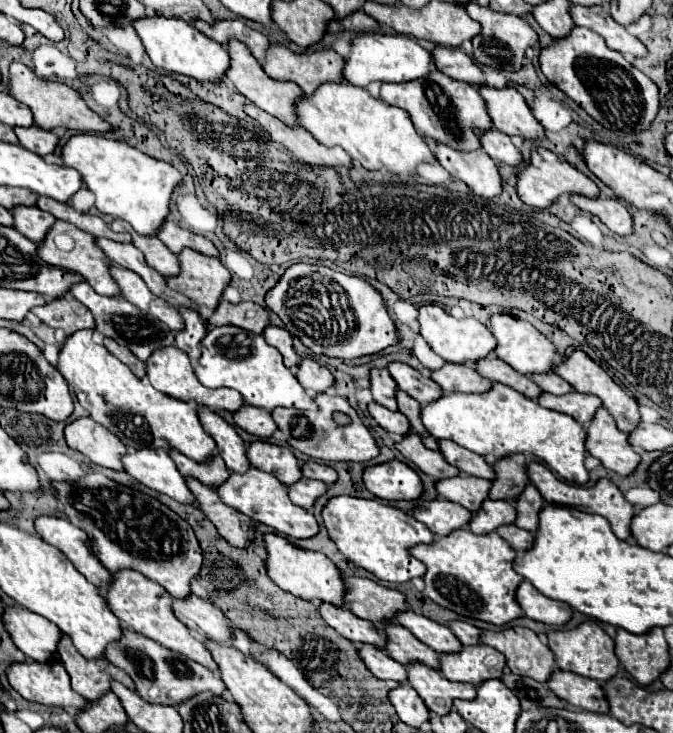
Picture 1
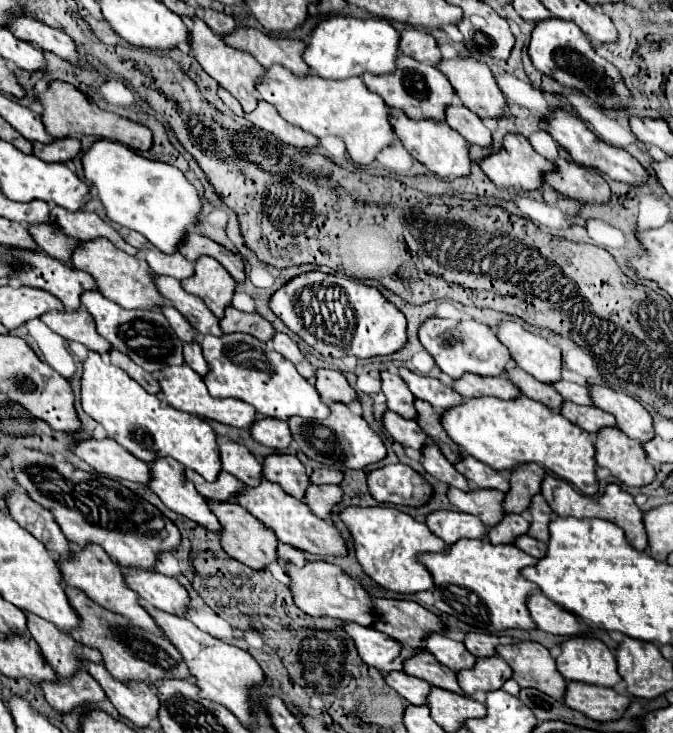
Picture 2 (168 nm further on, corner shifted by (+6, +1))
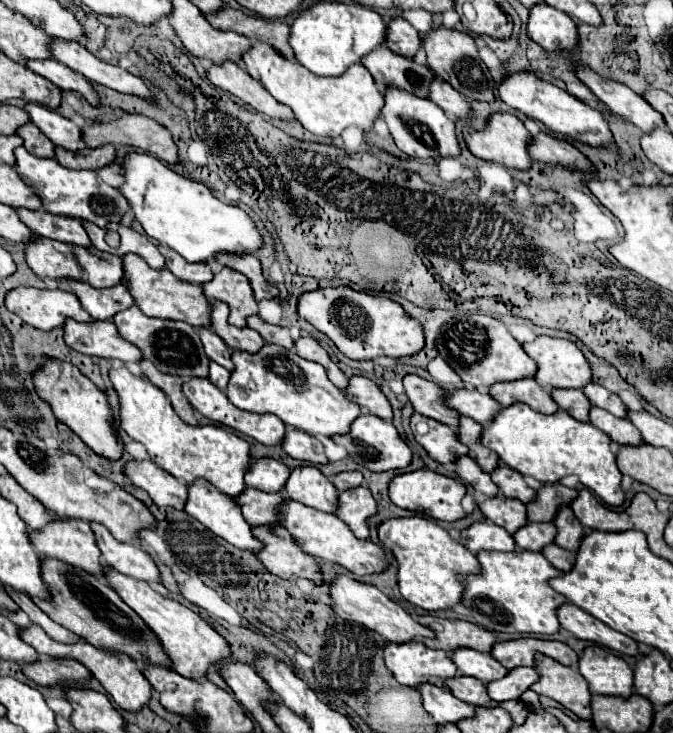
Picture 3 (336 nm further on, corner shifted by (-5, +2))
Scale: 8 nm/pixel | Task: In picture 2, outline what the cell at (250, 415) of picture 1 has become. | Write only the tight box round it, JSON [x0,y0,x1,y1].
[250,418,292,450]

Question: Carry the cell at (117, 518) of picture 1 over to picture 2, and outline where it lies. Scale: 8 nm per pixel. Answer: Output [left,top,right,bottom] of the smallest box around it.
[8,448,182,570]

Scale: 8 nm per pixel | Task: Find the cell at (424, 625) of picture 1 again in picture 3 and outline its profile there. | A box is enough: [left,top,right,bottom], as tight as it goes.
[451,649,507,683]

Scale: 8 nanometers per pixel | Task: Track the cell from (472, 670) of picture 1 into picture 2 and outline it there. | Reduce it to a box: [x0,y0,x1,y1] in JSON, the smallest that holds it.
[456,654,512,696]

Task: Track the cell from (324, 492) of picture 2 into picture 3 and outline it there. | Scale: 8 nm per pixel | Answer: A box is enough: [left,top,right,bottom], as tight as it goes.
[337,487,377,539]

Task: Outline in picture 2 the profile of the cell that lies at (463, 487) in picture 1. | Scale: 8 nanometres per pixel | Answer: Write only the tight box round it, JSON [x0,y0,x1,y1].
[448,488,504,526]

